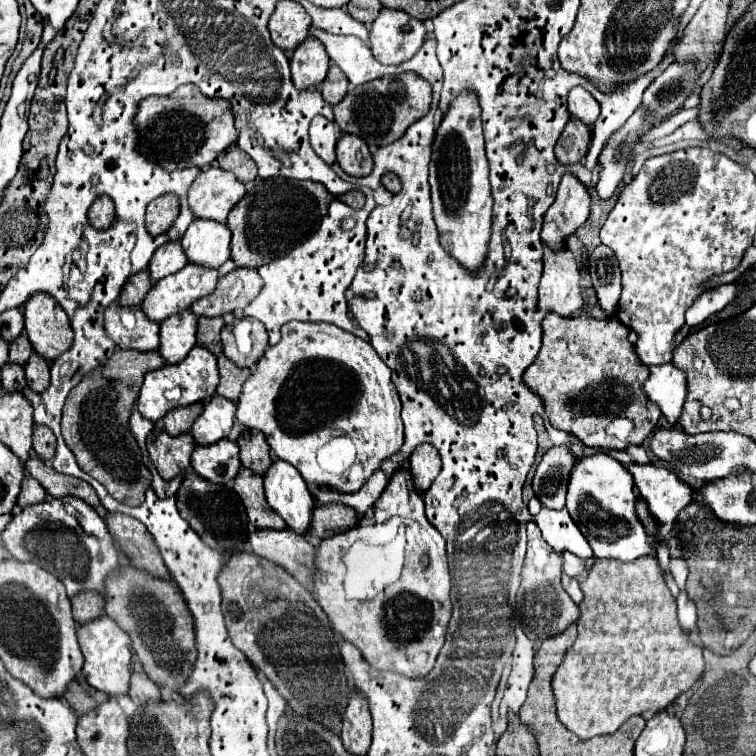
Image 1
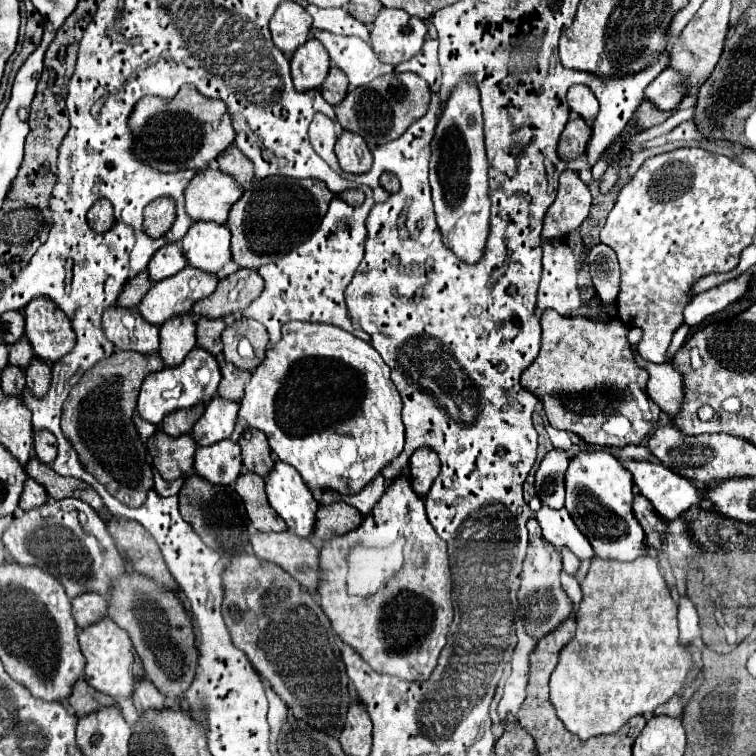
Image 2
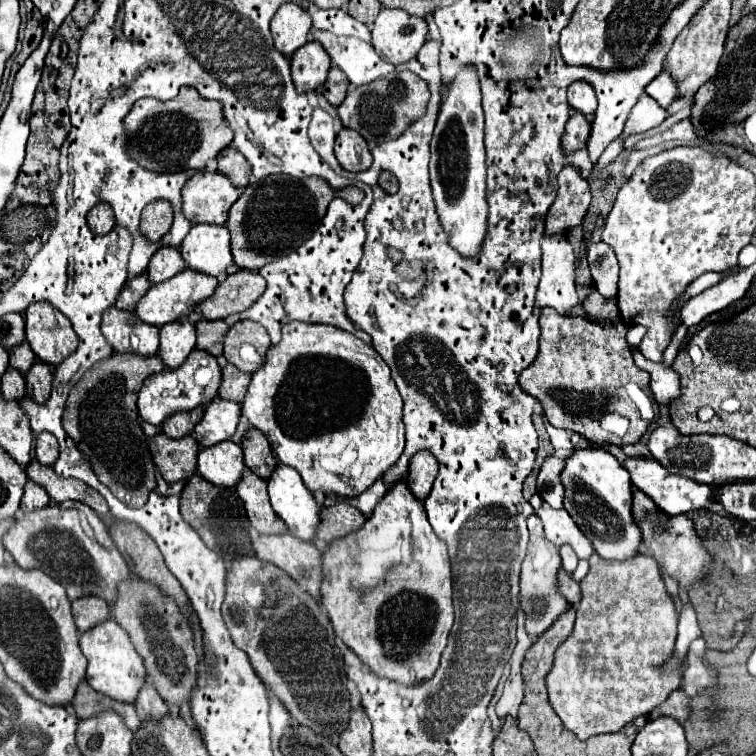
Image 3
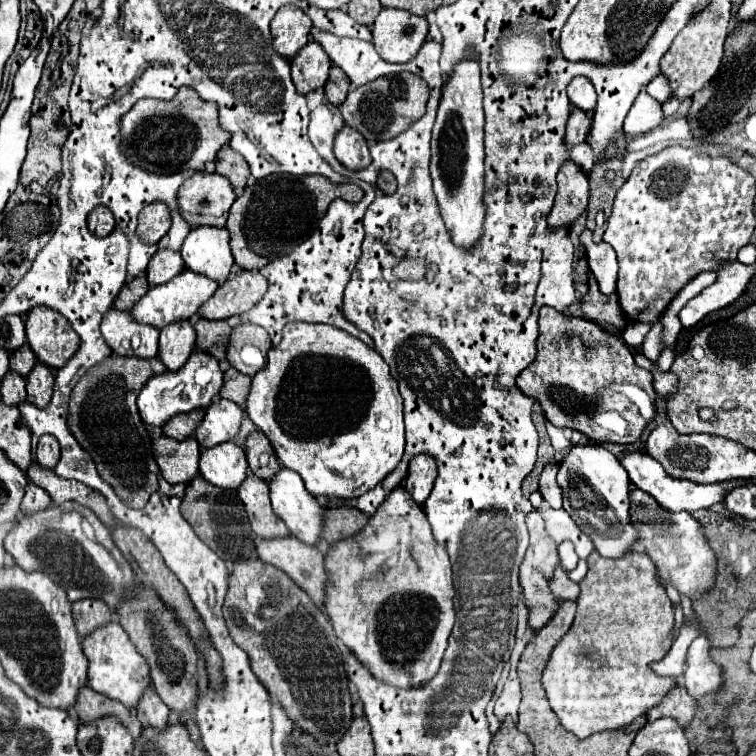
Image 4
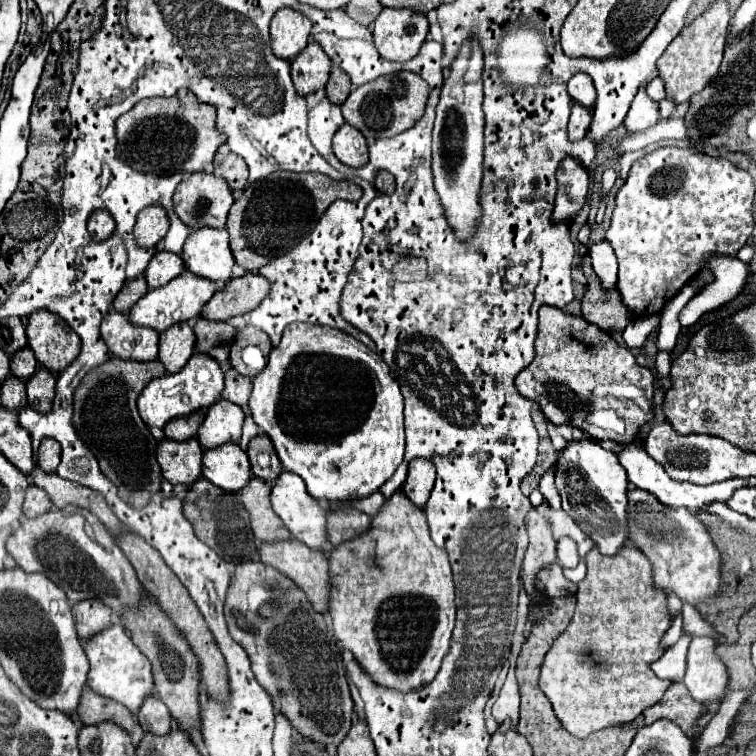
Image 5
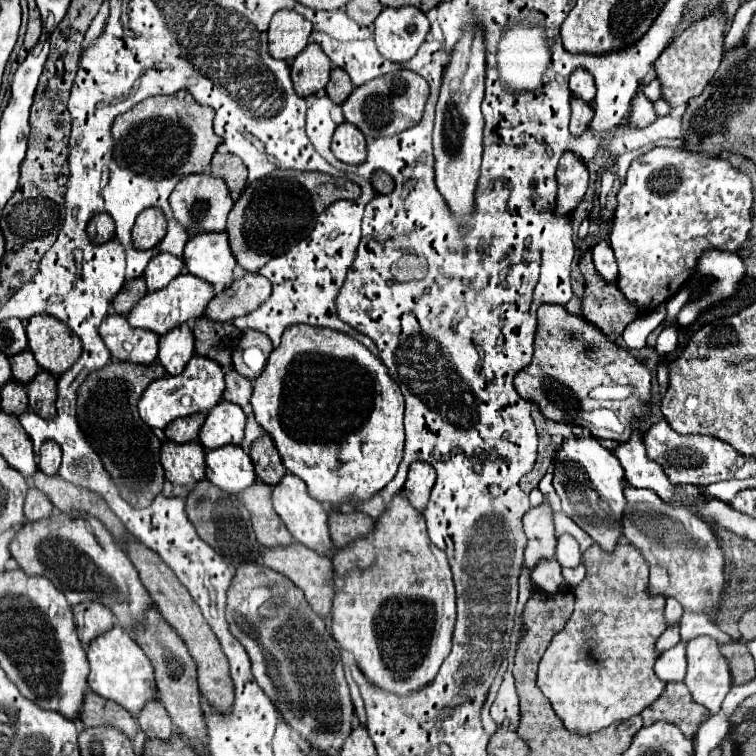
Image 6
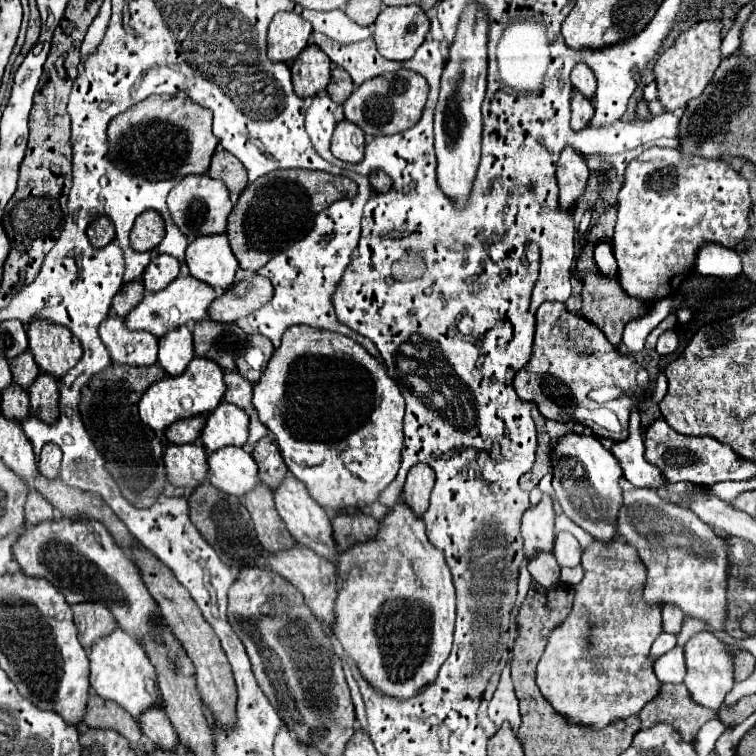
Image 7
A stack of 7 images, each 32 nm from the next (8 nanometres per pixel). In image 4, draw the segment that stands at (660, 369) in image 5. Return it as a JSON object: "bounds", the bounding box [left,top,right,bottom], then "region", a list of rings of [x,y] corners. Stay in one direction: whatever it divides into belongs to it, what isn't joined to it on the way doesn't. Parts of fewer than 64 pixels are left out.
{"bounds":[656,345,675,372],"region":[[[675,345],[665,348],[661,352],[660,358],[658,358],[656,363],[658,364],[658,367],[661,370],[664,370],[666,372],[670,370],[674,359],[675,359]]]}

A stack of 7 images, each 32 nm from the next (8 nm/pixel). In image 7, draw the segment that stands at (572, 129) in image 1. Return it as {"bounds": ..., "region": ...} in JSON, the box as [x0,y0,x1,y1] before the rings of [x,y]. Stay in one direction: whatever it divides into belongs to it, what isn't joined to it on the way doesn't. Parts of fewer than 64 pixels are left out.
{"bounds":[570,94,594,132],"region":[[[574,94],[572,96],[572,122],[570,122],[572,130],[578,132],[578,130],[586,128],[590,124],[592,116],[594,116],[592,102],[588,102],[588,98],[580,98],[580,94]]]}

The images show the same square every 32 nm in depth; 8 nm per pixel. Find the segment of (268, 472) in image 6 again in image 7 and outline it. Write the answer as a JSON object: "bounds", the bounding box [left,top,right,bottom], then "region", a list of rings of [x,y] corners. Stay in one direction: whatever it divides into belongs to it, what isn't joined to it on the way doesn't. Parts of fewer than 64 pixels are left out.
{"bounds":[252,436,288,490],"region":[[[264,436],[256,442],[256,446],[252,450],[252,458],[258,466],[260,482],[270,486],[272,490],[288,476],[288,468],[284,466],[284,460],[282,460],[276,444],[268,436]]]}

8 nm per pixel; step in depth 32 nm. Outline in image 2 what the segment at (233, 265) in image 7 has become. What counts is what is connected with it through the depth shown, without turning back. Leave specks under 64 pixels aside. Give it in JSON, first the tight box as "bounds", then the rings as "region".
{"bounds":[182,222,230,272],"region":[[[194,222],[182,238],[182,252],[190,266],[218,272],[230,256],[230,230],[226,224]]]}

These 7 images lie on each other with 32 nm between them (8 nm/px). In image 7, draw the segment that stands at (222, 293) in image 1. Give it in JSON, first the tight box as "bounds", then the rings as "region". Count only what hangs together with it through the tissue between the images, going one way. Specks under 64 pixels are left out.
{"bounds":[208,276,272,322],"region":[[[250,276],[246,280],[236,282],[230,290],[226,290],[220,298],[216,298],[208,306],[208,318],[214,322],[236,322],[250,312],[256,312],[264,302],[272,298],[272,284],[264,276]]]}

